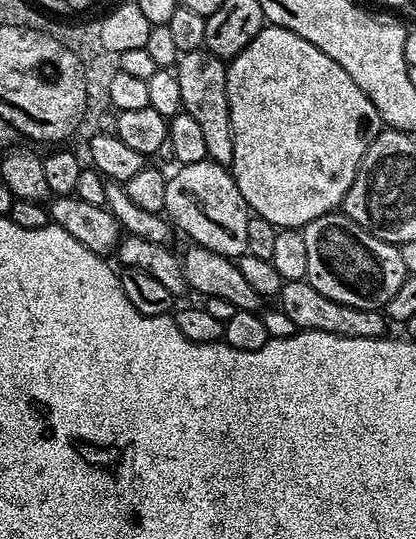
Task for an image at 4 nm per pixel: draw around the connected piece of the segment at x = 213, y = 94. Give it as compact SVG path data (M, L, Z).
M204 46L182 52L173 70L181 88L183 110L189 113L189 117L193 117L193 121L197 121L197 125L201 125L207 158L213 163L230 165L233 161L233 129L227 96L227 63Z

